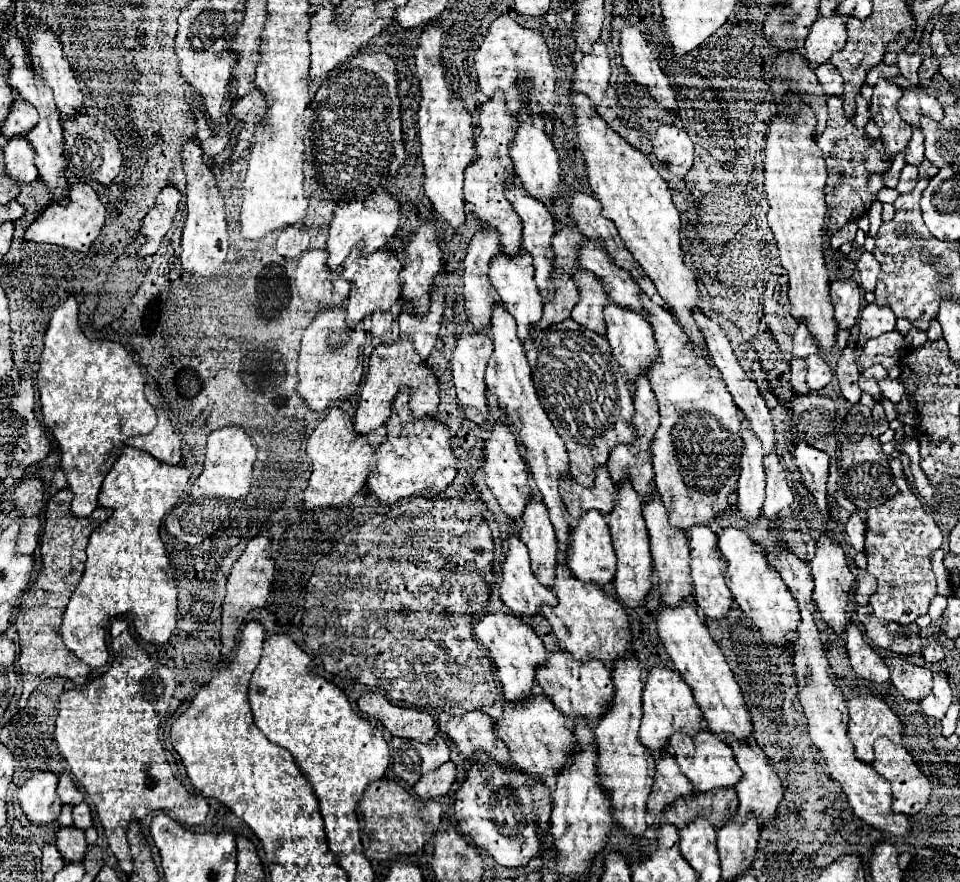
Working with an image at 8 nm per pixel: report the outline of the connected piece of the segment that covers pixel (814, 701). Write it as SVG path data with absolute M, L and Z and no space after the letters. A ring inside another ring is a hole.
M798 603L802 621L798 627L798 641L794 647L794 671L796 671L796 681L798 681L798 697L800 703L804 707L806 719L808 719L808 729L810 729L810 737L814 741L814 745L822 751L822 755L826 757L826 763L830 767L830 775L834 781L838 781L854 809L854 813L866 821L868 825L880 829L880 831L888 831L896 837L906 835L910 829L908 817L894 813L890 809L890 783L880 777L874 767L862 763L856 759L854 755L854 747L848 739L848 709L846 709L846 701L842 697L840 687L834 683L832 677L832 669L828 665L828 659L824 655L824 647L820 643L818 637L818 629L816 629L816 621L814 621L814 603Z

